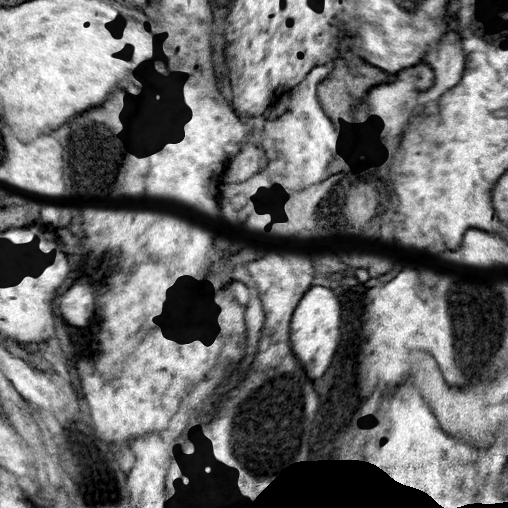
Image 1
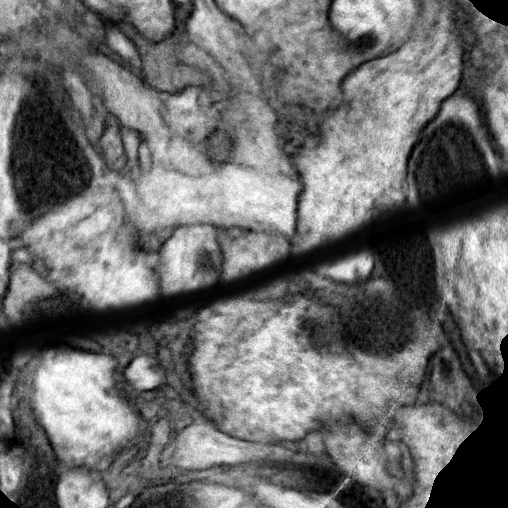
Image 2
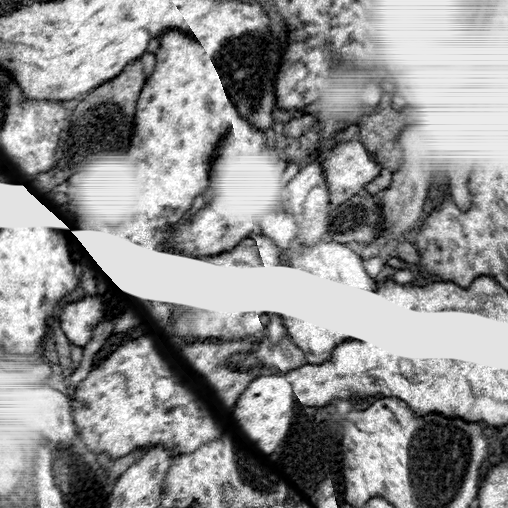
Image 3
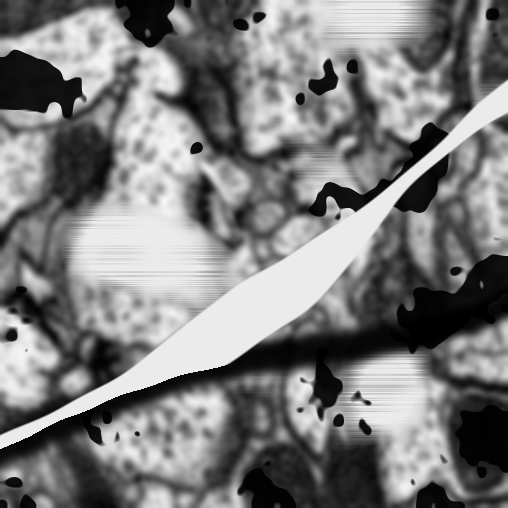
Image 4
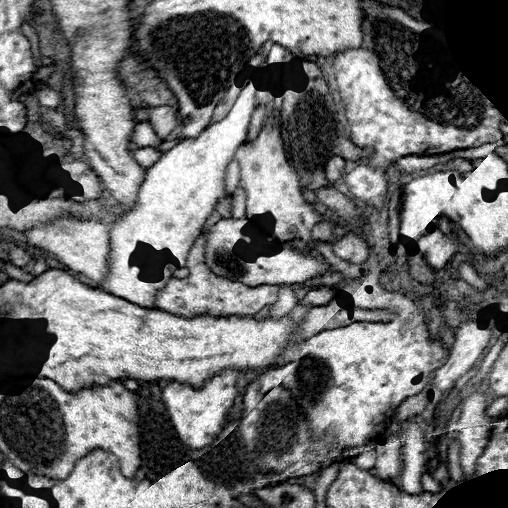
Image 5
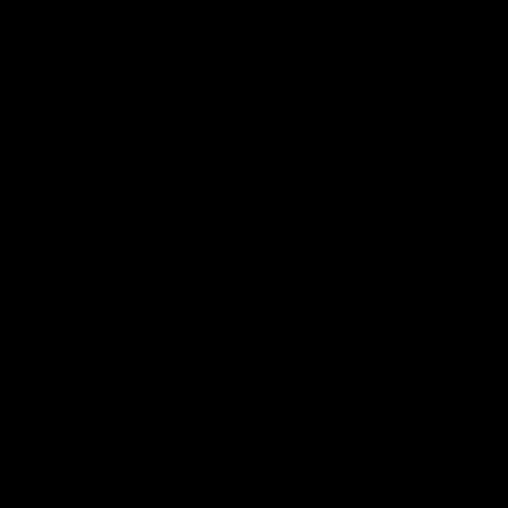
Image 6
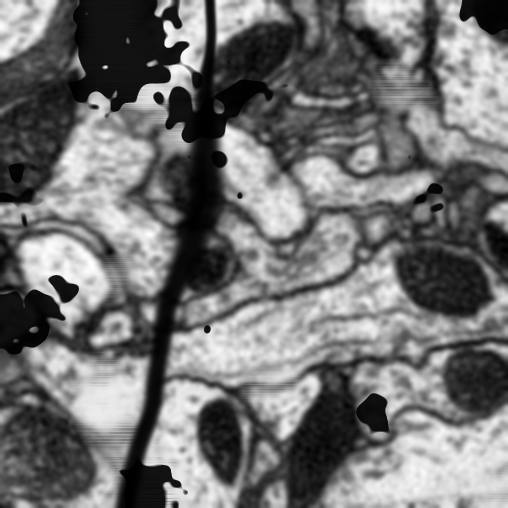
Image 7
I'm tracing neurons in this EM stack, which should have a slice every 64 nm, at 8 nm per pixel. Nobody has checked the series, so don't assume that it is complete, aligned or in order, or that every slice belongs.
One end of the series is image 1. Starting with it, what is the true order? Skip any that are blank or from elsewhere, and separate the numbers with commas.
1, 4, 3, 2, 5, 7

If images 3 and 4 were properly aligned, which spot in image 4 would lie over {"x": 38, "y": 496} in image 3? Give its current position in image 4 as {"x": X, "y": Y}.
{"x": 56, "y": 495}

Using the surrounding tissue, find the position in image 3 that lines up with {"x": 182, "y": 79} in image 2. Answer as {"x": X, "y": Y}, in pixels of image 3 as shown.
{"x": 386, "y": 152}

